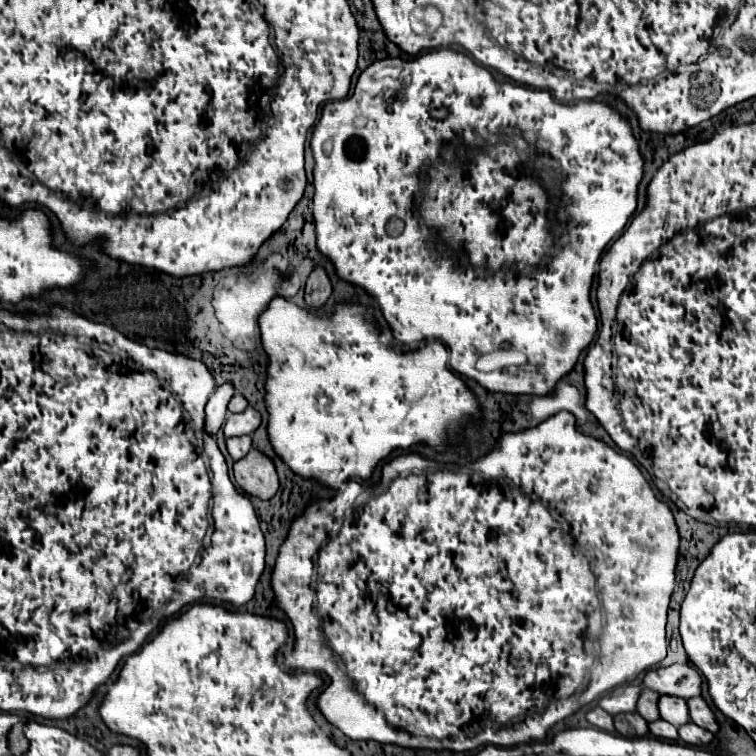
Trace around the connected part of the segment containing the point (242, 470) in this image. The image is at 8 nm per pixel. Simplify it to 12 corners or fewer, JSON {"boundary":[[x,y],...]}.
{"boundary":[[258,449],[234,463],[248,495],[274,497],[280,487],[272,459]]}

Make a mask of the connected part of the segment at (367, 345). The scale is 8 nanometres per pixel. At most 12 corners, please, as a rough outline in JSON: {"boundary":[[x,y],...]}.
{"boundary":[[274,297],[268,435],[340,489],[478,415],[442,343]]}

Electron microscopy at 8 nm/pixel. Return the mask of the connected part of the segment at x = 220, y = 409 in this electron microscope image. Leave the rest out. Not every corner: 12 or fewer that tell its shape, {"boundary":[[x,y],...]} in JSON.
{"boundary":[[220,385],[206,403],[206,431],[224,425],[234,385]]}

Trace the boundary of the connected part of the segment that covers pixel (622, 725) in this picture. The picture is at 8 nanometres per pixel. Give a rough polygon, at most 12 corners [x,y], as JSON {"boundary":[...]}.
{"boundary":[[638,713],[614,717],[616,731],[624,737],[650,735],[648,721]]}

